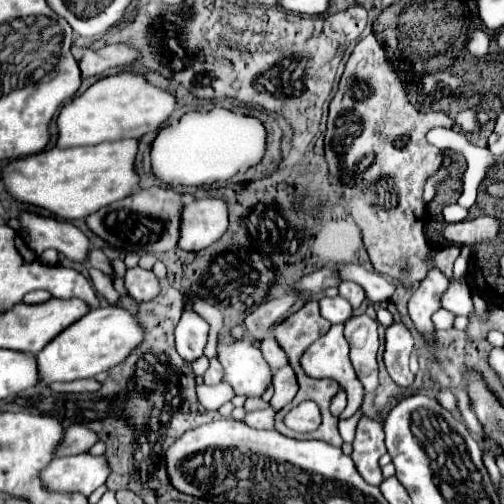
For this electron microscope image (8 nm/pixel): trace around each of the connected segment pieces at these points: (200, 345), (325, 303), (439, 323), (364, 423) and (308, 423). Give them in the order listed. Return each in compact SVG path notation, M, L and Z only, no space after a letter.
M185 311L175 329L177 353L187 363L197 361L203 355L203 349L207 345L207 335L209 335L209 323L203 317L199 317L197 313Z
M323 297L319 299L319 307L321 307L321 315L329 321L329 323L345 323L351 315L353 315L353 309L349 305L347 299L343 297Z
M439 309L439 311L433 313L435 329L449 329L449 327L453 327L453 319L455 317L449 311L445 311L445 309Z
M361 415L357 423L357 433L353 439L353 453L351 459L359 471L359 475L369 485L379 485L383 481L379 457L385 455L385 443L383 443L383 425L367 415Z
M310 400L293 407L285 415L285 425L299 433L316 430L320 426L321 421L322 418L317 404Z

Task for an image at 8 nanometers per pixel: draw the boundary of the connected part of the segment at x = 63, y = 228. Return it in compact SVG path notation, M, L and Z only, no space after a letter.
M21 213L21 225L29 231L27 245L41 255L45 249L53 247L61 251L67 259L85 263L89 257L89 239L71 223L59 219L47 219L35 213Z

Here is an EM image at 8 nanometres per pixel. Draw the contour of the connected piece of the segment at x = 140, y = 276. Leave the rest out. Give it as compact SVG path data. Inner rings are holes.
M141 267L127 269L125 287L127 287L129 295L137 303L141 303L141 301L153 301L161 293L159 279L153 275L153 271L145 271Z

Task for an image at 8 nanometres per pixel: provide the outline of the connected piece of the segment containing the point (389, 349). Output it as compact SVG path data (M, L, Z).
M399 321L387 327L385 331L385 367L391 375L391 379L405 387L413 383L413 373L409 371L409 355L413 351L413 335L411 331Z

